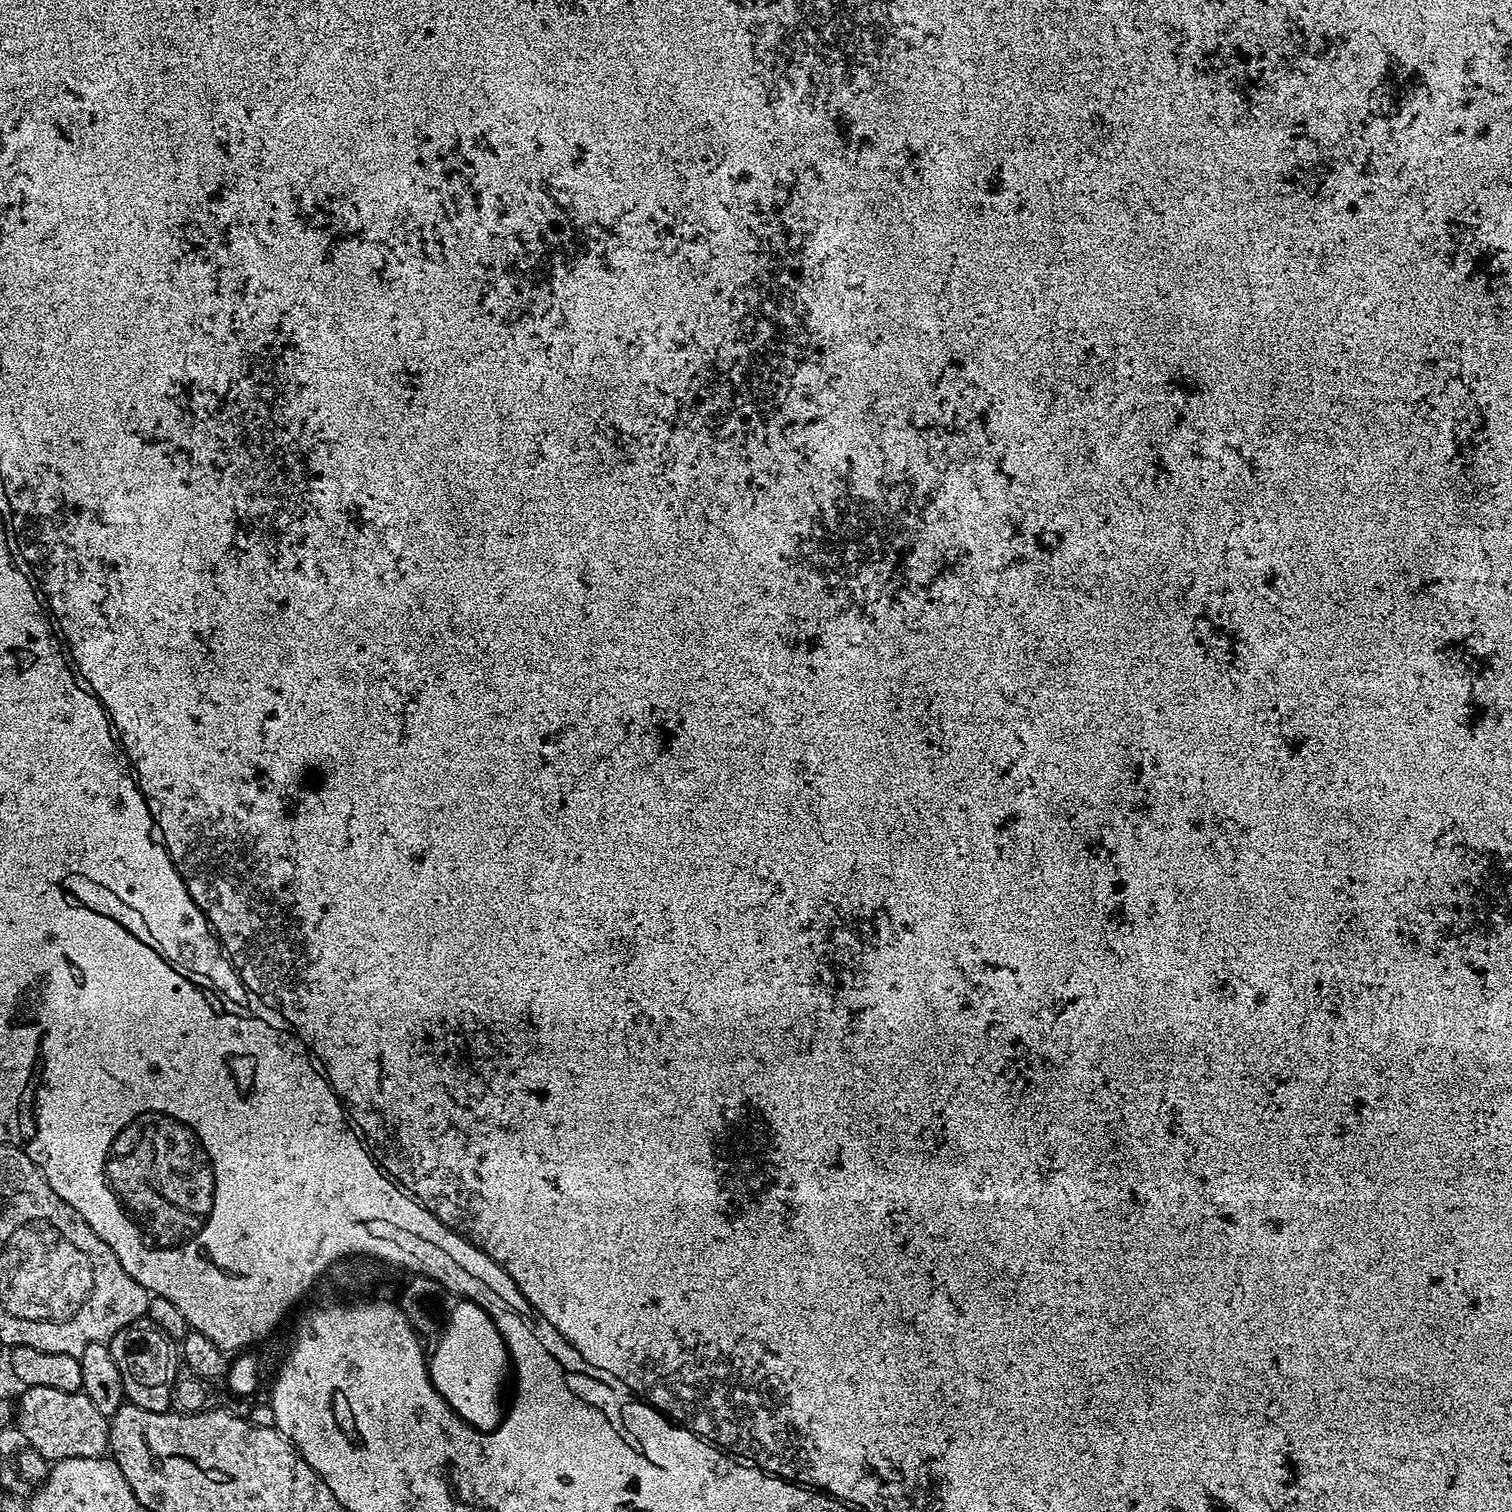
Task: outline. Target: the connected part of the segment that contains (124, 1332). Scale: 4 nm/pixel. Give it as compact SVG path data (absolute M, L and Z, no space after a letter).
M147 1318L130 1322L130 1326L122 1326L118 1334L107 1341L110 1354L114 1354L114 1363L118 1365L118 1374L122 1374L122 1386L127 1403L151 1412L166 1412L172 1408L172 1383L178 1367L177 1345L154 1322Z

